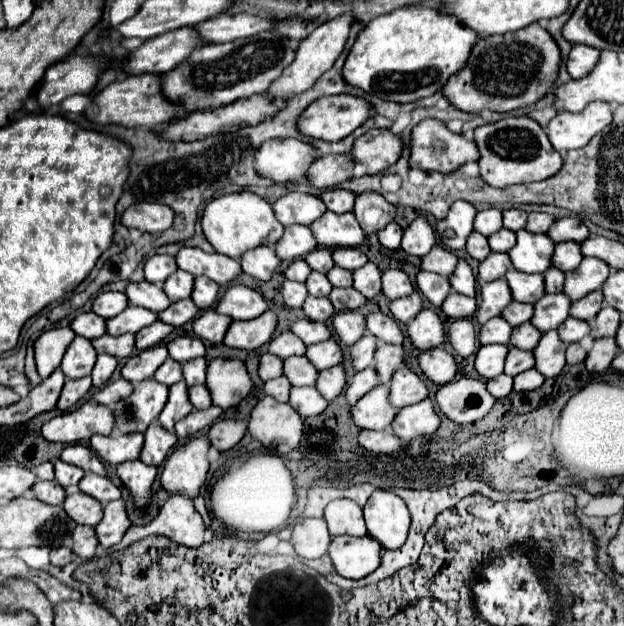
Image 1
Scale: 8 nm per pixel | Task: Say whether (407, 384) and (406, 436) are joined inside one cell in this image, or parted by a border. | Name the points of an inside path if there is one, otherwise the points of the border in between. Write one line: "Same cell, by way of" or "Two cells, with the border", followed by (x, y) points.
Two cells, with the border (398, 411), (400, 409), (406, 408), (407, 406), (418, 404), (419, 402), (425, 400), (425, 398), (428, 398)

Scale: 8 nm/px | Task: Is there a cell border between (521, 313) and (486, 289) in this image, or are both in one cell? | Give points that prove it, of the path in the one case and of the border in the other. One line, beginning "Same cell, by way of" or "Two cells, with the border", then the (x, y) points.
Two cells, with the border (500, 315), (500, 313), (512, 301)

